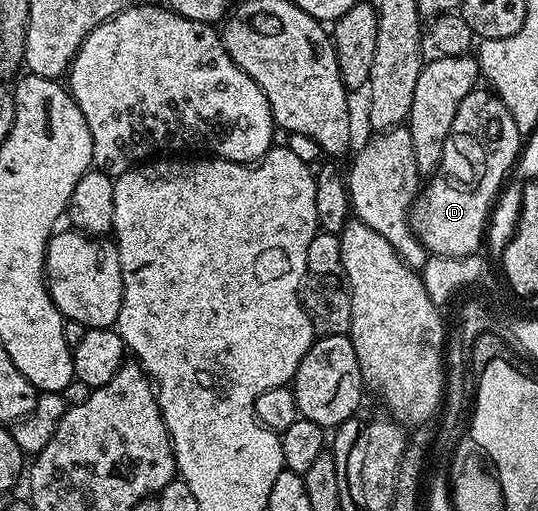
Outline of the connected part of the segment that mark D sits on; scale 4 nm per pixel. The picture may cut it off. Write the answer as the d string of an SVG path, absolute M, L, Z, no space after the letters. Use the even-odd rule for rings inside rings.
M476 88L471 90L461 101L453 119L448 139L445 140L444 152L439 166L430 175L431 182L422 187L410 210L410 224L428 255L441 258L464 258L476 253L485 242L485 231L488 218L496 198L508 181L507 173L512 172L521 153L521 135L513 116L505 108L499 95L490 89Z

